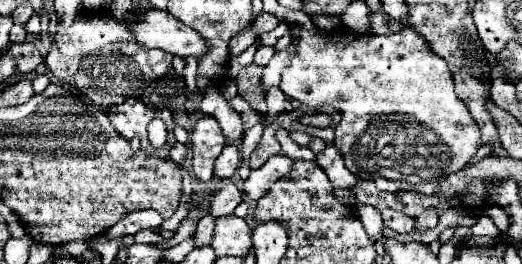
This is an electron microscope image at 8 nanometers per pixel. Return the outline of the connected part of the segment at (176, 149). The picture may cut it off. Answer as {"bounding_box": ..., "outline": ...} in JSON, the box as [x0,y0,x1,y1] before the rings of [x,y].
{"bounding_box":[169,142,187,164],"outline":[[[175,142],[173,148],[171,148],[171,152],[169,152],[169,158],[171,158],[173,162],[177,162],[177,164],[183,164],[183,162],[187,160],[187,146]]]}

